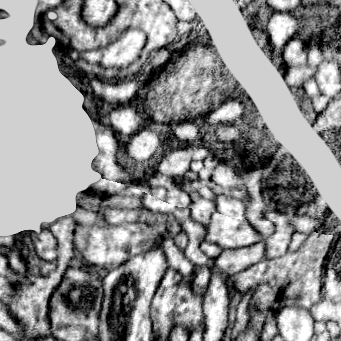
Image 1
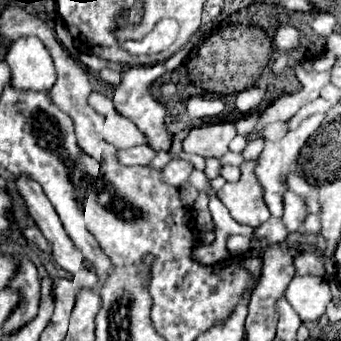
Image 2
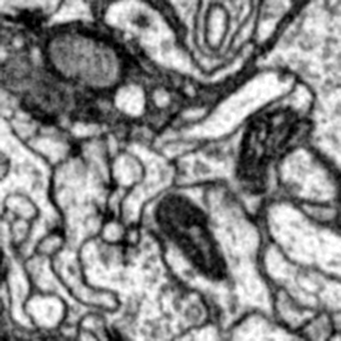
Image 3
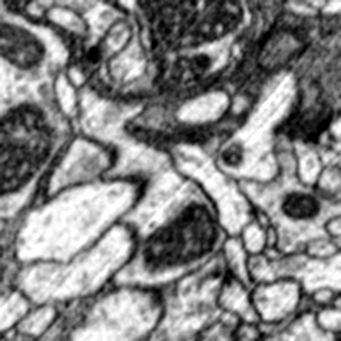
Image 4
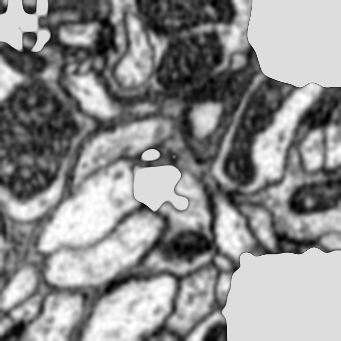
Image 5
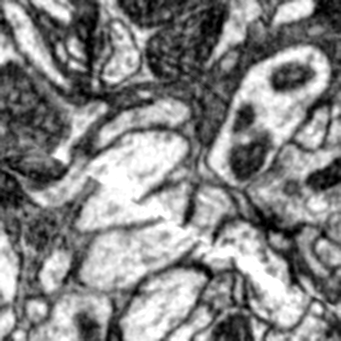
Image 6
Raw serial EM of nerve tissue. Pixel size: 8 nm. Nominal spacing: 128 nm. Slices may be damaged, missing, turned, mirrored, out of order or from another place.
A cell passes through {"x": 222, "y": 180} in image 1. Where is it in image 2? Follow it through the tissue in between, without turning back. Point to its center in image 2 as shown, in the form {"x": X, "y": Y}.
{"x": 280, "y": 159}

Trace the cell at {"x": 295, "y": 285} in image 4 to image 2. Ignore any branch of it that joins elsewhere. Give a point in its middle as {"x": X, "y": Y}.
{"x": 309, "y": 296}

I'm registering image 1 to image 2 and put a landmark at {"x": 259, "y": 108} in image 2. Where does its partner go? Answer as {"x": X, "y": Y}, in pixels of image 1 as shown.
{"x": 222, "y": 125}

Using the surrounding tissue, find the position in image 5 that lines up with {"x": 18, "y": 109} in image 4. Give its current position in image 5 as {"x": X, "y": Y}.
{"x": 19, "y": 109}

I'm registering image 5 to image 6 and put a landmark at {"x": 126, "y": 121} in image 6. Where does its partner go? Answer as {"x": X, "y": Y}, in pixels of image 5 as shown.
{"x": 129, "y": 138}

